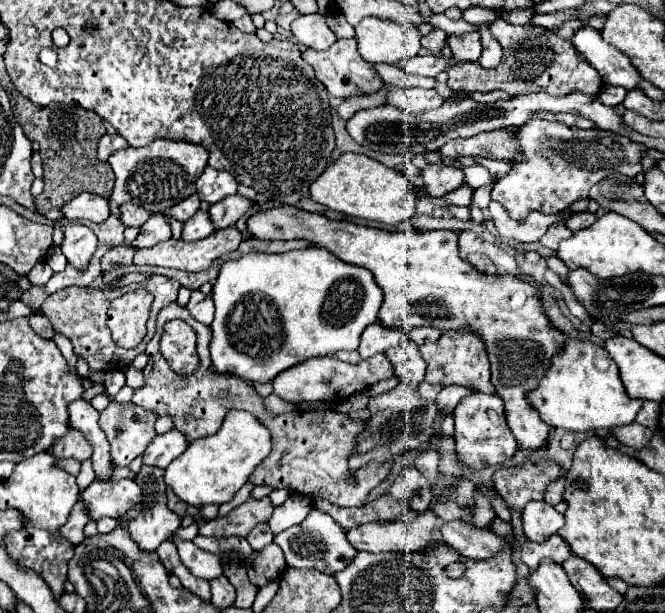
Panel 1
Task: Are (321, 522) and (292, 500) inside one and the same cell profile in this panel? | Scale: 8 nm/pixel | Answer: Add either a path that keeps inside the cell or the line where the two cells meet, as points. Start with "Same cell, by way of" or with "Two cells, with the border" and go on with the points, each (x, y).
Two cells, with the border (274, 535), (286, 531), (289, 527), (293, 527), (293, 525), (302, 523), (303, 519), (311, 512), (313, 505)

